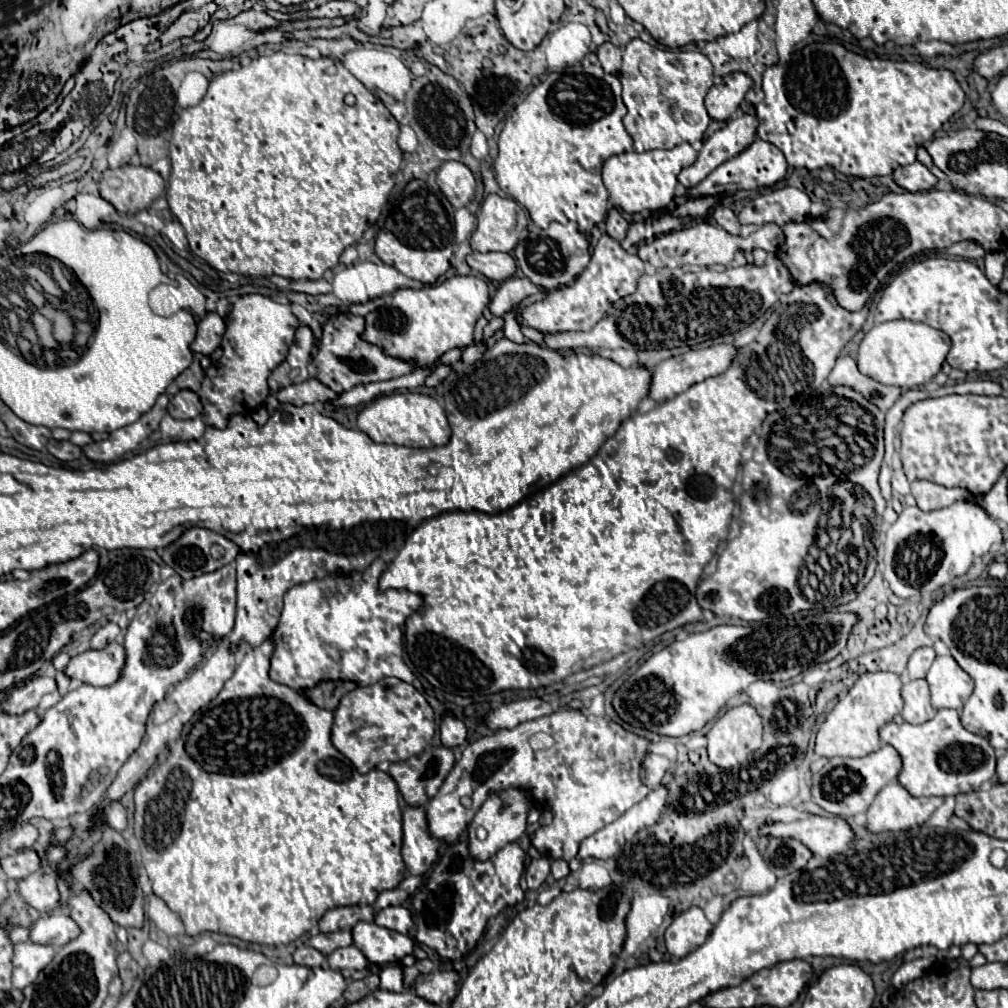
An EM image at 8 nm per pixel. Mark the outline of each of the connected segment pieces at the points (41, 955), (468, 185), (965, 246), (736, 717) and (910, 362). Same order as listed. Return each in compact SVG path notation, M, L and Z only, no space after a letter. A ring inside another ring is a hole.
M18 943L14 945L12 957L12 985L24 989L30 985L38 973L52 961L54 947L40 945L40 943Z
M446 161L438 169L438 187L452 203L454 209L466 207L474 195L474 175L472 171L460 161Z
M960 241L950 249L950 255L958 255L958 257L964 257L964 259L976 261L976 259L984 257L984 249L974 241Z
M744 703L732 707L712 725L706 737L708 737L708 755L712 763L716 763L720 769L740 767L762 745L762 717L752 705Z
M908 319L886 321L874 325L858 345L858 369L878 383L894 385L900 389L912 389L928 383L942 367L950 345L946 335L924 323L914 323Z

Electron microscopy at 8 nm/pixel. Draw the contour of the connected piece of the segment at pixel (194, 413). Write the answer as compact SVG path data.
M178 391L170 405L168 405L168 413L176 419L176 421L186 421L192 417L198 417L202 413L202 403L198 399L198 395L194 391Z

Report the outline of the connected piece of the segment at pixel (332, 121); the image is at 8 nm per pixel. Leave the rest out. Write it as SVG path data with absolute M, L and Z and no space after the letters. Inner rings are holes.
M278 51L278 53L272 53L272 55L268 55L268 57L258 57L258 59L250 61L248 65L244 65L244 67L240 67L240 69L230 69L230 71L226 71L226 73L220 73L220 75L216 75L216 77L210 81L210 87L208 87L206 97L204 97L198 105L186 107L186 109L180 113L180 119L178 119L174 125L176 125L176 129L172 127L172 189L170 189L170 181L168 181L168 195L166 195L166 197L168 197L170 211L172 211L174 217L182 223L192 253L196 253L198 257L202 257L204 261L208 261L214 269L224 271L224 273L232 271L232 273L242 273L242 275L252 275L252 277L282 275L282 277L286 277L286 279L320 279L320 277L324 277L326 271L330 271L332 267L338 265L338 259L340 259L342 251L344 251L346 247L350 247L352 243L356 243L356 241L362 237L364 229L380 217L382 205L386 203L386 199L388 199L388 195L390 195L390 191L392 191L392 187L394 187L394 179L396 179L396 173L398 173L400 163L402 163L402 151L400 151L400 147L398 147L398 143L396 143L396 139L398 139L398 121L390 115L390 111L384 107L384 103L382 103L376 95L372 95L372 93L370 93L370 91L368 91L338 59L328 59L328 57L310 59L310 57L304 57L304 55L290 55L290 53ZM350 93L356 100L352 107L344 102L344 97Z

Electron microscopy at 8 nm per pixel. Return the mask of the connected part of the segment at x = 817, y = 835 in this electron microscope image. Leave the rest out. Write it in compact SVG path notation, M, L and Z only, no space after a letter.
M810 815L790 823L766 823L760 827L758 835L798 839L818 857L838 855L852 845L852 831L840 817Z

